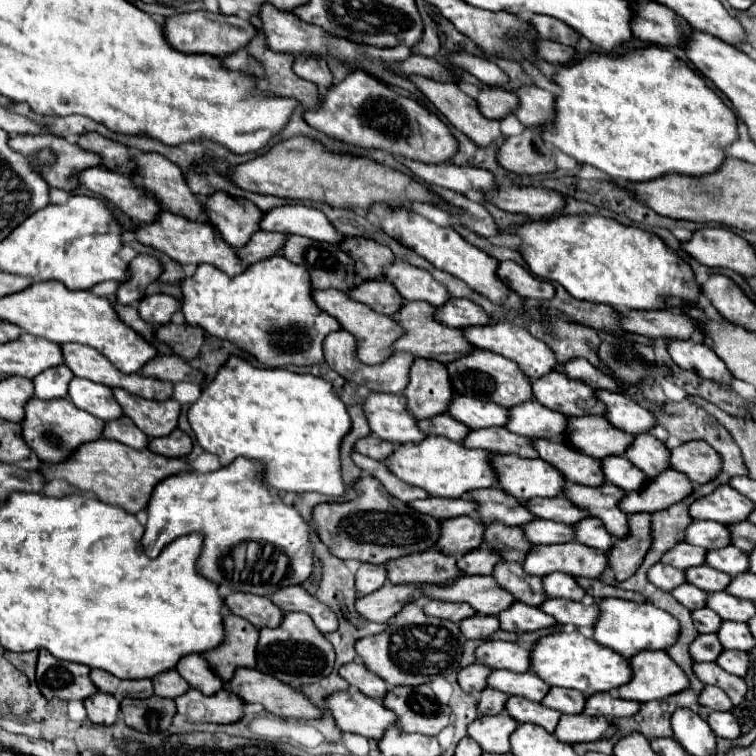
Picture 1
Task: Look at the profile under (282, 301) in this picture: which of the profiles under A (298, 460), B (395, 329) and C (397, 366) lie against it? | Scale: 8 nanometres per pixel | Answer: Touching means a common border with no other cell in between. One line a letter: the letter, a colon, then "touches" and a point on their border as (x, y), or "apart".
A: touches (274, 367)
B: touches (325, 310)
C: touches (324, 341)

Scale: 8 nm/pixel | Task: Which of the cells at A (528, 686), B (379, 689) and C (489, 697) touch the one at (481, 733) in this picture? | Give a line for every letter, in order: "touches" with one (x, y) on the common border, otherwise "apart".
A: apart
B: apart
C: touches (494, 714)

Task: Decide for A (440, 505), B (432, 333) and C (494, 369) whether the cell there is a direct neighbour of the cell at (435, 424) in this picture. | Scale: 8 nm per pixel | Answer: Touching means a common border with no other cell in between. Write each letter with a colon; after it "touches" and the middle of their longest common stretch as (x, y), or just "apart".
A: apart
B: apart
C: apart

